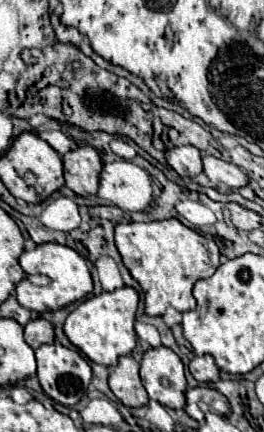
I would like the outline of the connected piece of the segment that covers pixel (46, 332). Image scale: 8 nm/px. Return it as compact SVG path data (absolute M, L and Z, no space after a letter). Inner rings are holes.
M38 317L32 319L26 327L24 327L24 339L32 349L38 349L44 343L54 343L54 329L52 323Z

